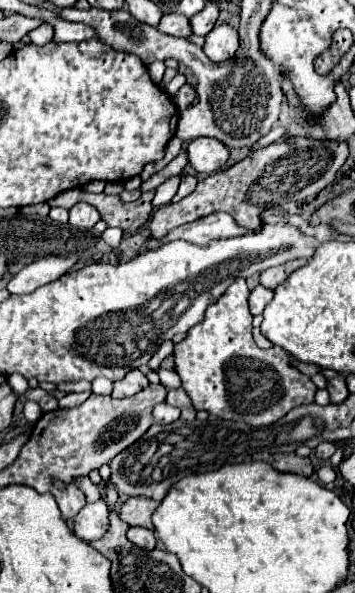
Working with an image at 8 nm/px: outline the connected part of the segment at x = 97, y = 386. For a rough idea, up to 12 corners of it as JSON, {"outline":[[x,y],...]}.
{"outline":[[106,377],[92,381],[92,393],[110,395],[112,381]]}

